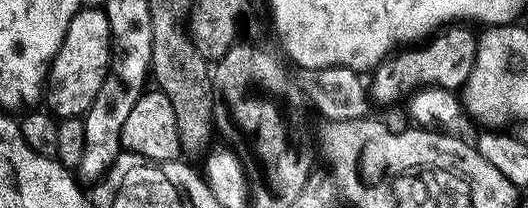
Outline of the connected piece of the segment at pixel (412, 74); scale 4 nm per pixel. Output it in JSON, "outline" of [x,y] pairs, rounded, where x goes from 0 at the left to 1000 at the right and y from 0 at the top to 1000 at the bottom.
{"outline":[[[843,125],[839,139],[828,144],[809,197],[737,260],[735,279],[723,288],[703,346],[703,471],[710,490],[714,476],[720,495],[735,495],[741,476],[761,471],[763,457],[763,476],[778,462],[797,423],[877,423],[879,394],[890,370],[890,341],[898,332],[902,192],[905,183],[903,154],[894,154],[886,130],[892,125]]]}

